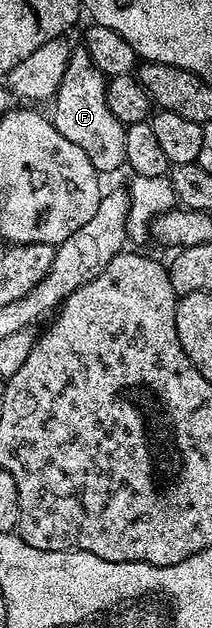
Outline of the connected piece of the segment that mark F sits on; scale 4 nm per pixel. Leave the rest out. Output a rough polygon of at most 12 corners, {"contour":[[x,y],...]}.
{"contour":[[76,47],[49,119],[100,174],[125,164],[108,77]]}

